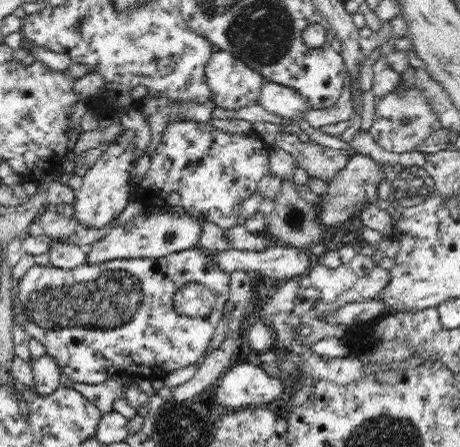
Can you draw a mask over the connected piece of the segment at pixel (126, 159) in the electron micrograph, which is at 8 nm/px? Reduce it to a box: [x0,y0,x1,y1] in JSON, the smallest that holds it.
[73,129,138,228]

